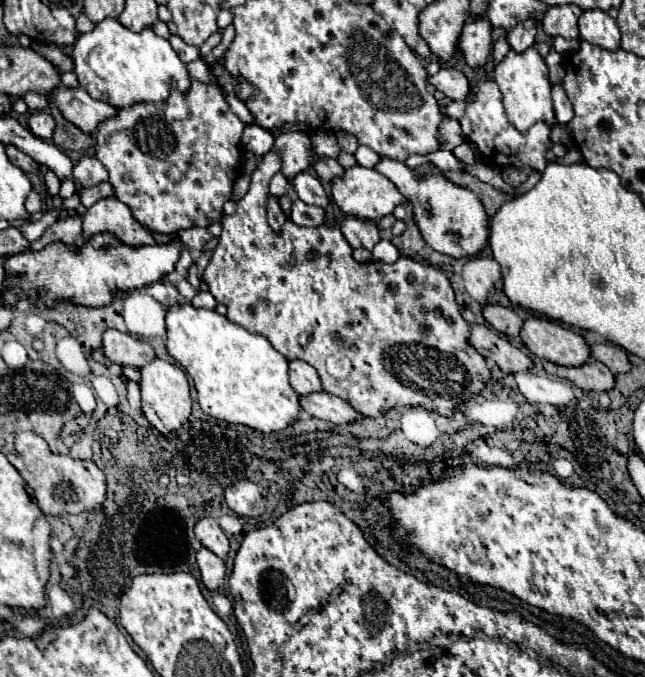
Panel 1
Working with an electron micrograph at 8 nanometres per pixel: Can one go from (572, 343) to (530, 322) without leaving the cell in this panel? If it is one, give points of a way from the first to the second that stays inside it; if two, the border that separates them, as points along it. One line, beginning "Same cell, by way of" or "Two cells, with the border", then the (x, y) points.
Same cell, by way of (550, 337)

